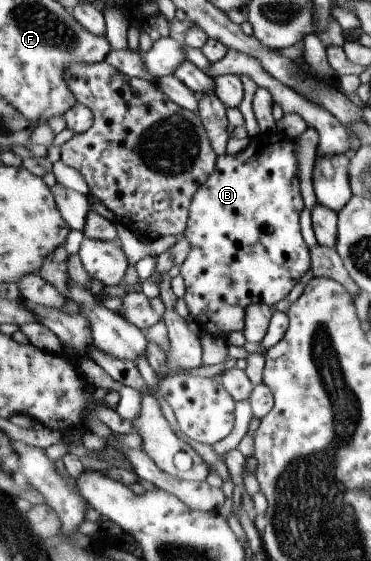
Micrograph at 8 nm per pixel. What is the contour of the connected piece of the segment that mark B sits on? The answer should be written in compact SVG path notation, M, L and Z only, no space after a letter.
M267 131L249 138L250 143L244 151L234 156L219 156L216 172L195 194L190 220L183 232L191 244L191 251L180 273L186 281L184 301L203 334L227 337L244 332L249 306L275 306L280 300L287 300L303 276L312 271L311 247L302 234L300 222L305 202L299 180L299 156L295 153L298 137L289 138L279 131Z

